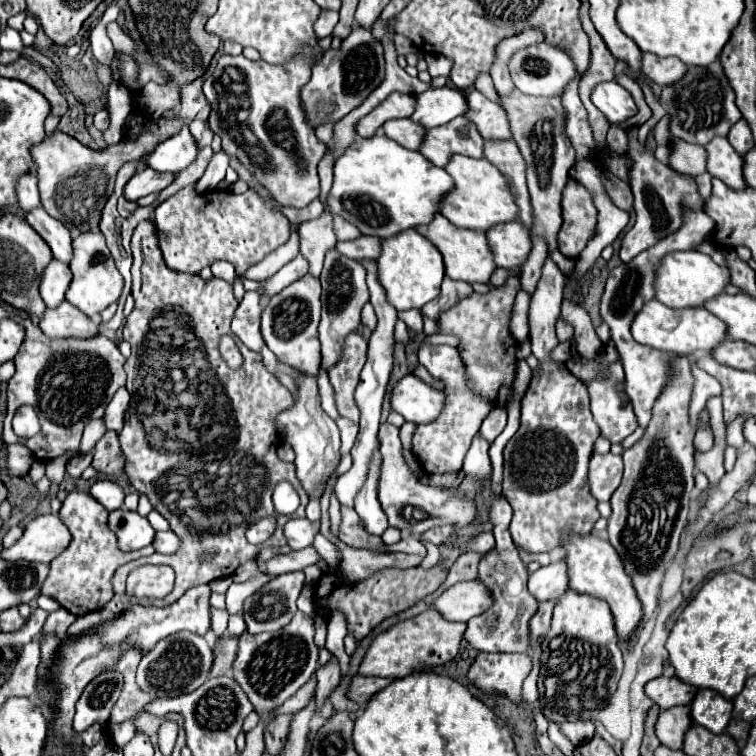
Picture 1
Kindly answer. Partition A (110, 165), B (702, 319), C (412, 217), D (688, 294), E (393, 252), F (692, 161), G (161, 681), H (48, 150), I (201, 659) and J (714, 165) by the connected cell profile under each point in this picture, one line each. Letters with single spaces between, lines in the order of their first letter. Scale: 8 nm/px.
A H
B
C
D
E
F
G I
J

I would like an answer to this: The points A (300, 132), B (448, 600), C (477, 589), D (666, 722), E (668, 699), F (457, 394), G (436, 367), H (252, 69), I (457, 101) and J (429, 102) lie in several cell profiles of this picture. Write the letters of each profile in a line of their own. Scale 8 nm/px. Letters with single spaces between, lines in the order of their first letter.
A H
B C
D
E
F G
I J

